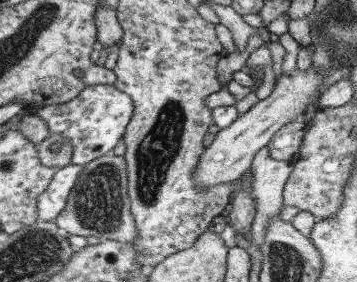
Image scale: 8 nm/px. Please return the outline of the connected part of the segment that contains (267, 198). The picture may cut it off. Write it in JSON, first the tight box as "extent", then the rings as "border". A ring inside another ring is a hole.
{"extent":[250,155,293,247],"border":[[[257,155],[252,161],[253,197],[256,199],[256,216],[250,234],[252,242],[260,247],[271,218],[283,209],[283,192],[293,161],[274,160],[269,155]]]}

